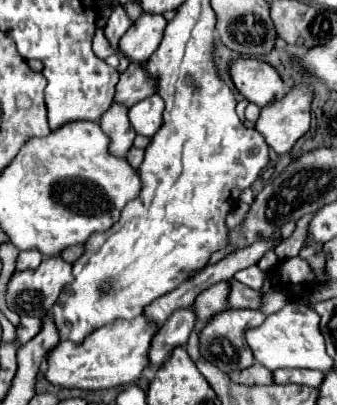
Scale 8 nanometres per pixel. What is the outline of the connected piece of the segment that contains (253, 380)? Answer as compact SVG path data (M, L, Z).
M255 362L253 366L249 366L247 370L239 370L239 372L233 372L229 374L229 378L237 384L243 384L243 386L261 386L261 384L273 384L273 372L267 370L263 364Z

